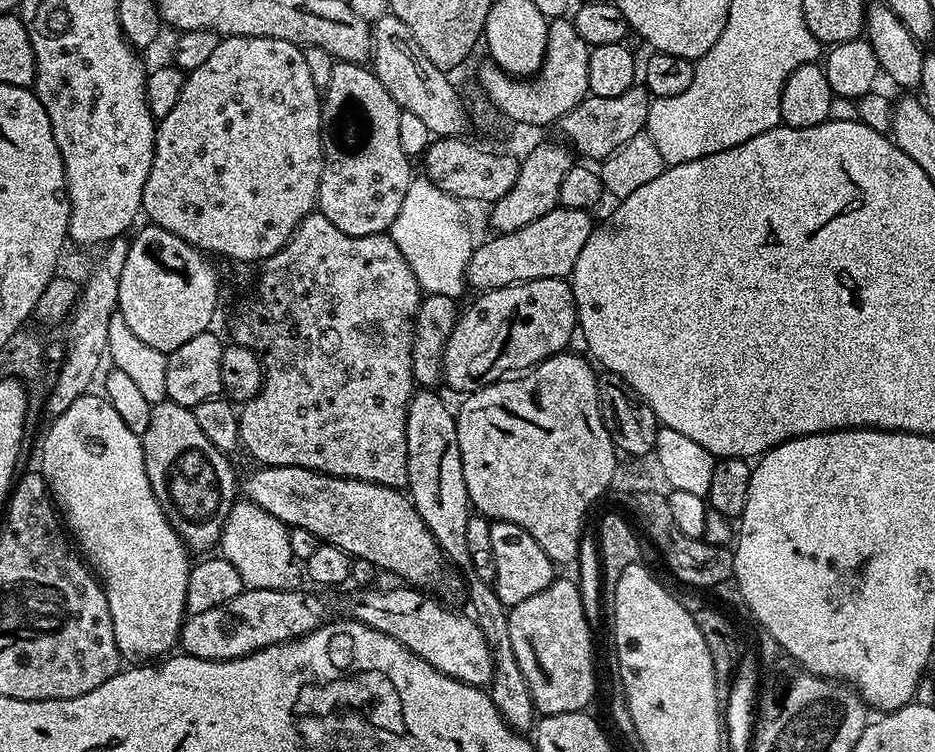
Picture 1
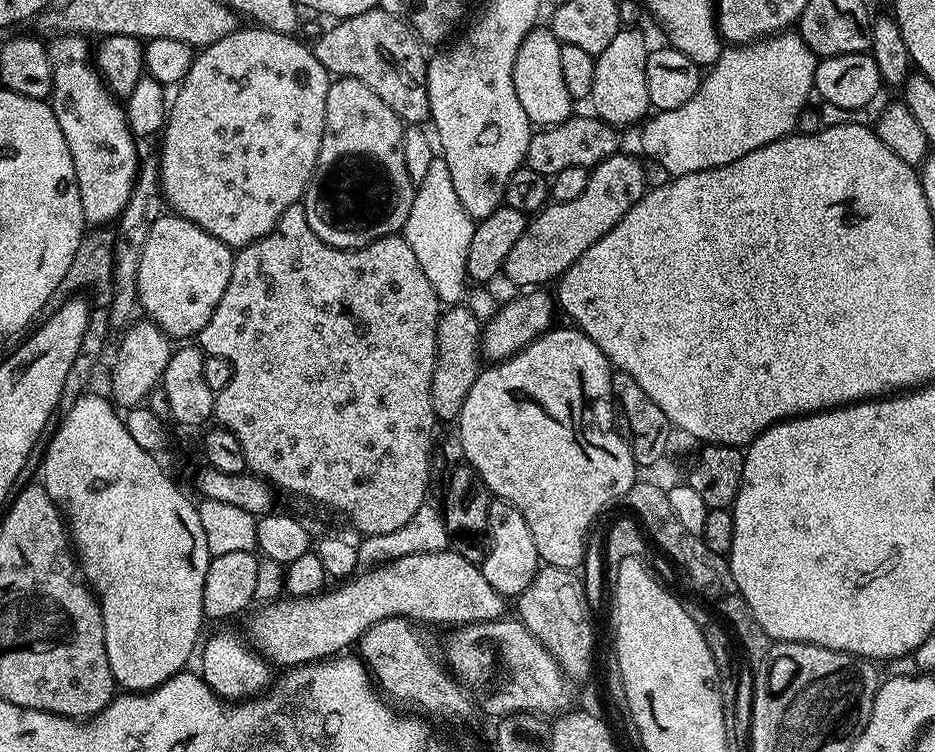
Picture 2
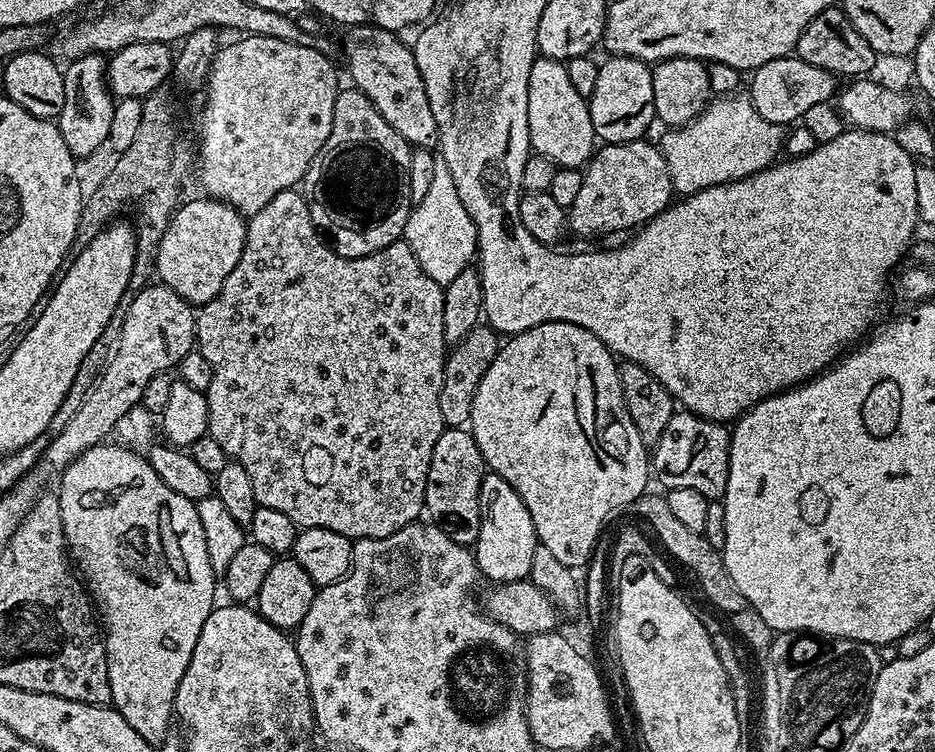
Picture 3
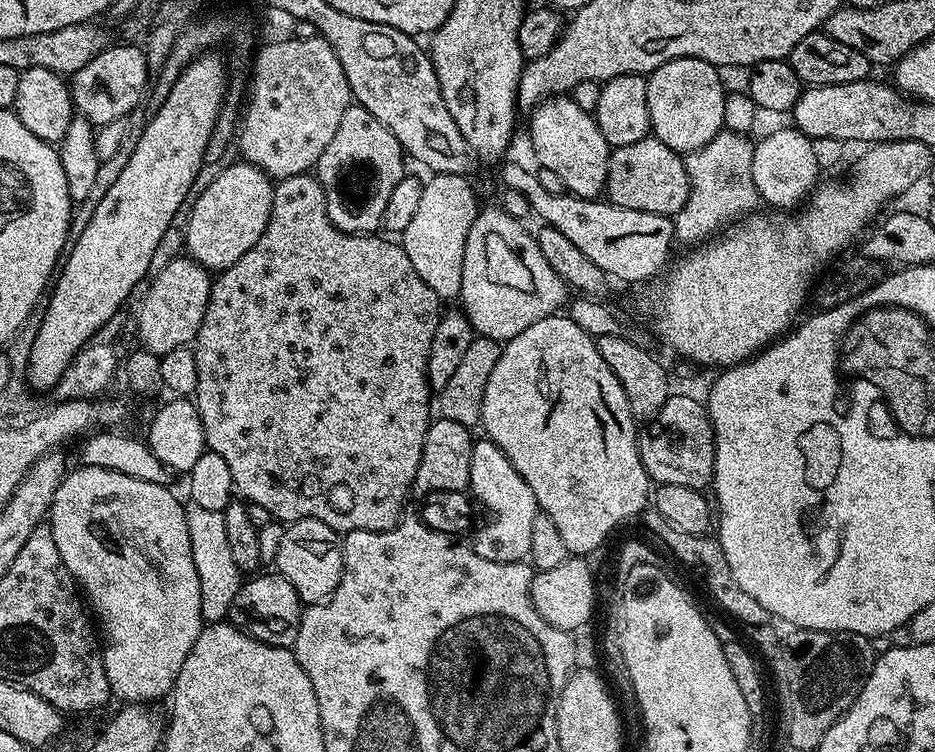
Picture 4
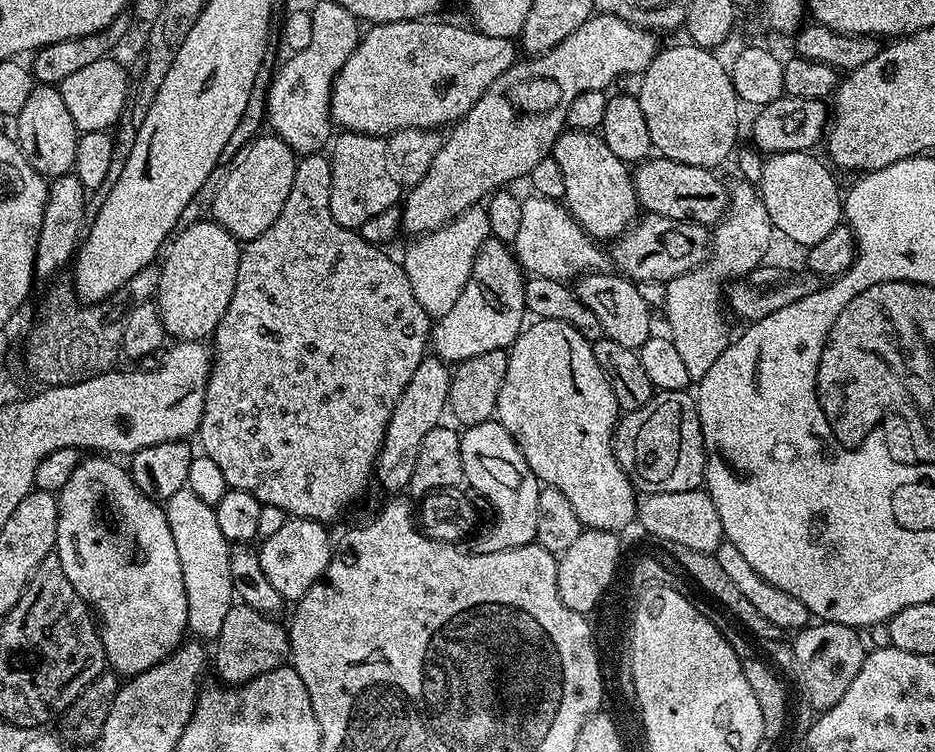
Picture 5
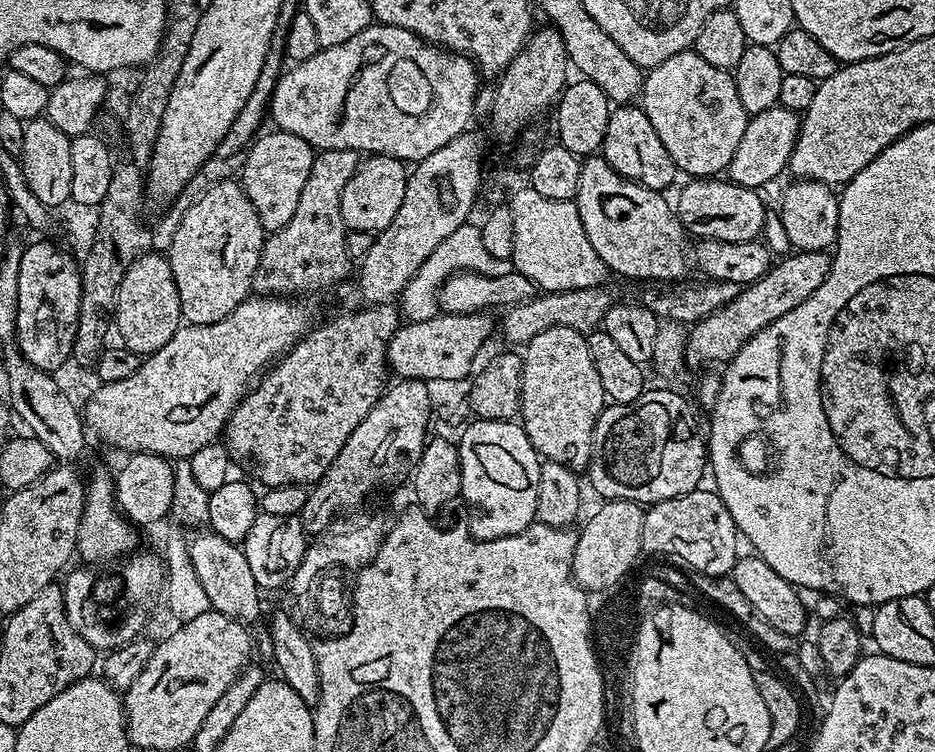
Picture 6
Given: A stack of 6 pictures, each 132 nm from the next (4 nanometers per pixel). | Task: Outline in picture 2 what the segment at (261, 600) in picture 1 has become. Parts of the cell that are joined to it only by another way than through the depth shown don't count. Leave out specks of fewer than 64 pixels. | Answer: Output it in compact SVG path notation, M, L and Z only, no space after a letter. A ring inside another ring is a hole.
M451 550L436 553L408 554L405 557L391 560L388 563L384 563L371 570L361 571L359 574L353 575L351 578L337 583L336 586L337 588L329 587L327 590L319 592L317 596L281 598L273 603L263 605L263 607L259 609L260 613L258 613L252 620L252 640L250 639L251 647L255 648L265 660L271 662L273 665L284 664L283 666L299 666L302 664L311 664L325 658L331 658L337 654L343 653L345 650L351 649L348 647L350 647L351 644L353 647L353 645L359 641L360 637L370 630L370 626L382 622L386 618L403 616L413 622L425 622L424 620L430 620L434 624L463 626L465 624L484 624L487 620L498 620L505 615L504 604L506 604L506 598L498 590L494 590L494 586L490 586L490 582L486 582L483 567L479 564L472 564L466 558L462 558L462 554L458 554Z

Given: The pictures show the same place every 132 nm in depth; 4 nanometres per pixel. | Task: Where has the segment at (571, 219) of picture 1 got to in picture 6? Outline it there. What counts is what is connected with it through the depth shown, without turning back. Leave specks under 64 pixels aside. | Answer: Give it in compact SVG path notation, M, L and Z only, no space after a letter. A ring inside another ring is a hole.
M692 178L674 200L674 211L693 237L718 242L750 242L764 228L764 200L754 188L734 184L727 178Z

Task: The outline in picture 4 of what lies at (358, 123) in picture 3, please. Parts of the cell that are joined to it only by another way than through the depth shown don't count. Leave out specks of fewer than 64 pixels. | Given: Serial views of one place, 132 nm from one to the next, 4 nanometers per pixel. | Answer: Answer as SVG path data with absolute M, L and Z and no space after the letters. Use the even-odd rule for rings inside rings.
M355 102L349 104L346 114L342 114L338 131L334 138L330 138L330 146L322 150L322 158L318 158L314 169L314 175L324 191L330 222L334 222L334 226L338 226L338 230L343 232L375 233L382 225L382 214L386 210L386 201L389 200L390 193L406 174L404 160L406 161L406 153L401 148L398 138L394 138L394 134L390 134L390 130L382 126L382 122L374 118L374 114L370 114L370 110Z

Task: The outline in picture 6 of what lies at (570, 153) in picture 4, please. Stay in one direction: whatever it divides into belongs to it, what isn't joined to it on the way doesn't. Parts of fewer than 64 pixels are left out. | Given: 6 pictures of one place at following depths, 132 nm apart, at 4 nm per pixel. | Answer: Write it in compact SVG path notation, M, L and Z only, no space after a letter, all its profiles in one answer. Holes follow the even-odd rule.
M593 154L581 163L575 204L590 245L594 246L594 250L605 262L609 273L616 275L617 272L618 275L629 276L632 280L644 280L640 282L685 279L684 271L688 264L690 268L690 240L684 225L675 214L673 205L666 197L664 192L643 188L641 184L635 184L618 174L604 161L603 155Z

